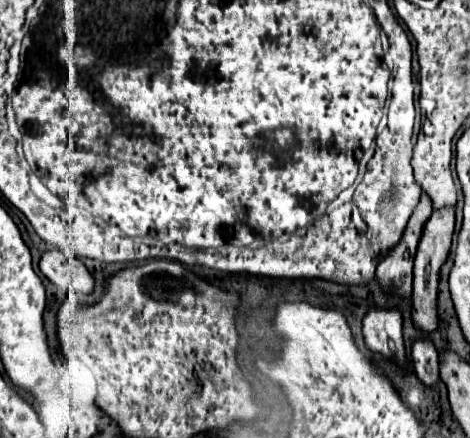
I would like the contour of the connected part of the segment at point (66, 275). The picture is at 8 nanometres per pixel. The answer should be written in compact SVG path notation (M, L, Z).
M56 249L42 255L40 271L64 293L74 291L78 295L92 295L94 291L94 277L86 271L84 263L76 257L68 259Z

